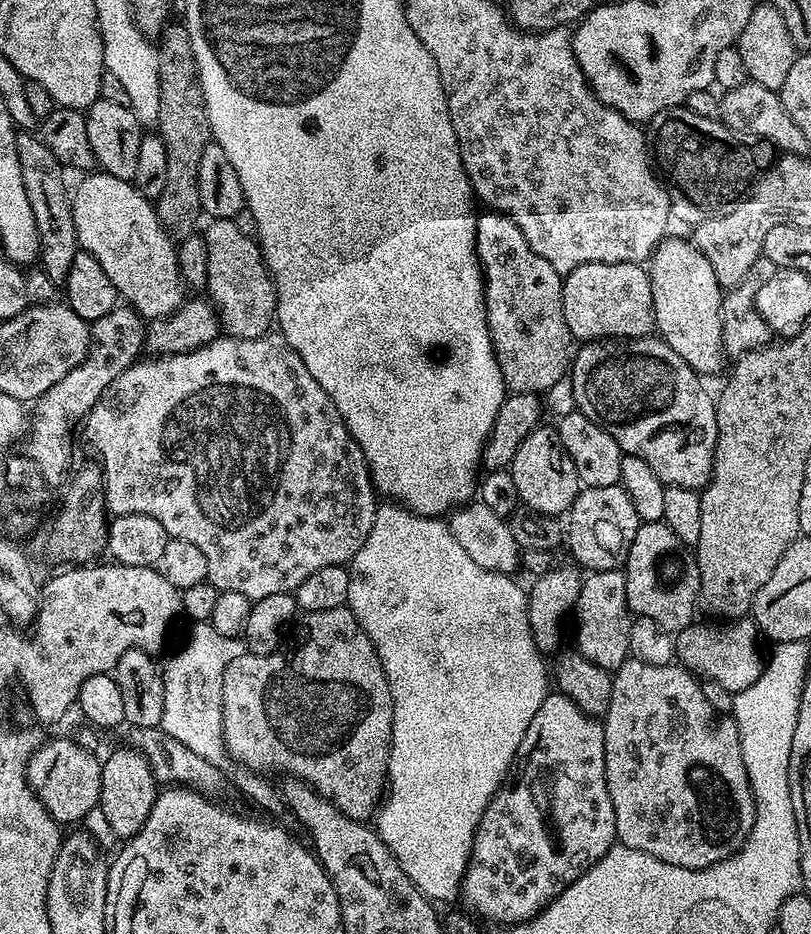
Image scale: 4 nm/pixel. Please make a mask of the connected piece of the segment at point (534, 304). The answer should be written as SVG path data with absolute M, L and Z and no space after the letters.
M488 210L476 221L476 257L484 274L484 309L488 315L488 329L502 370L504 387L509 393L547 393L554 382L565 379L570 372L570 357L574 352L574 339L567 328L566 315L562 306L564 282L562 274L546 262L526 242L526 234L508 216Z

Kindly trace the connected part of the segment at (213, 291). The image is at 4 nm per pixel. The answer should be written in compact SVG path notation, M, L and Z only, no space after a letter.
M235 219L212 220L209 228L202 232L206 242L206 270L208 271L207 299L216 310L222 321L222 328L233 340L253 340L264 336L273 327L276 318L276 288L272 285L272 276L264 264L264 255L260 252L260 245L253 237L242 234L238 230Z

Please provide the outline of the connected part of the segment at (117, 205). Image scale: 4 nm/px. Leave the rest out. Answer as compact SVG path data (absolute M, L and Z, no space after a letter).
M96 170L85 175L80 189L72 196L74 230L78 230L78 245L83 251L98 258L98 266L106 270L106 278L114 282L117 293L124 296L129 305L140 313L145 321L163 320L179 312L185 303L186 285L180 278L180 266L176 261L177 245L168 231L160 224L153 201L144 197L131 180L111 176L106 171Z

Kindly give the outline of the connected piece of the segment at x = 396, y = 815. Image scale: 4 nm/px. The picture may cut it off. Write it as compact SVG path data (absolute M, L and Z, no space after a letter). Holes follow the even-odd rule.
M384 502L379 505L376 517L374 518L374 526L370 530L370 534L366 538L366 542L362 546L362 550L358 550L358 554L350 561L350 594L348 595L347 607L351 608L354 618L362 626L362 630L368 633L370 642L374 646L374 650L378 654L378 658L382 662L382 670L386 670L386 678L390 682L390 694L392 695L392 749L390 750L390 758L388 759L388 774L390 783L386 788L386 795L382 800L382 807L377 811L374 817L374 830L380 836L380 840L392 852L392 857L399 861L400 869L410 878L410 882L424 896L428 897L433 902L439 900L456 900L460 894L460 883L464 877L464 871L468 869L468 860L472 856L472 843L474 842L474 834L478 822L482 818L482 814L486 810L486 806L491 802L492 795L500 791L505 783L506 777L509 775L512 767L512 761L516 758L516 751L522 742L522 738L526 734L526 726L530 726L530 718L534 718L534 714L538 714L538 706L542 706L545 696L550 691L550 672L543 668L542 665L536 664L542 660L542 653L537 650L536 643L532 637L530 630L530 622L528 621L528 598L525 589L519 588L512 581L511 575L502 572L491 572L482 566L478 566L478 562L474 562L474 558L470 558L470 554L466 554L466 550L462 550L462 546L458 546L458 542L454 538L452 531L448 529L447 523L443 519L433 518L430 516L420 516L416 512L402 510L401 505L396 502ZM436 620L444 620L444 624L452 624L452 620L456 620L456 624L472 624L472 628L440 628L440 624L436 624ZM516 628L520 628L520 644L484 644L484 640L492 640L492 632L496 632L496 640L508 640L508 632L512 632L512 640L516 640ZM436 632L472 632L472 640L460 640L460 644L440 644L440 648L436 648Z

